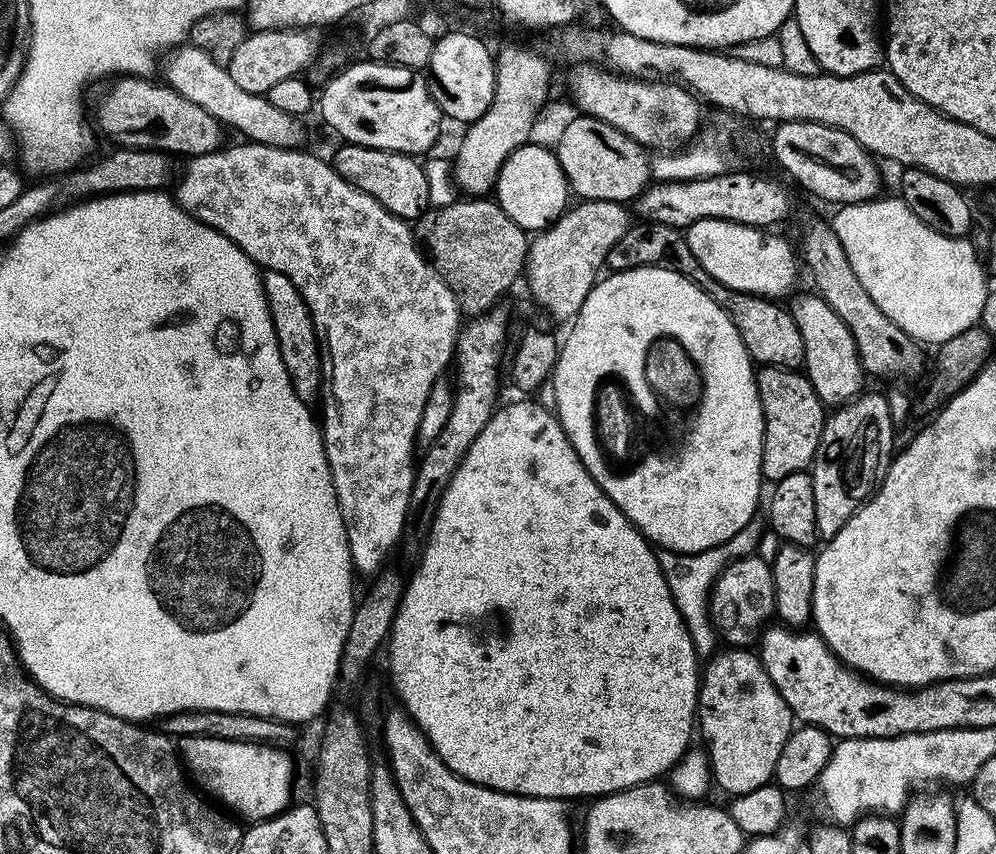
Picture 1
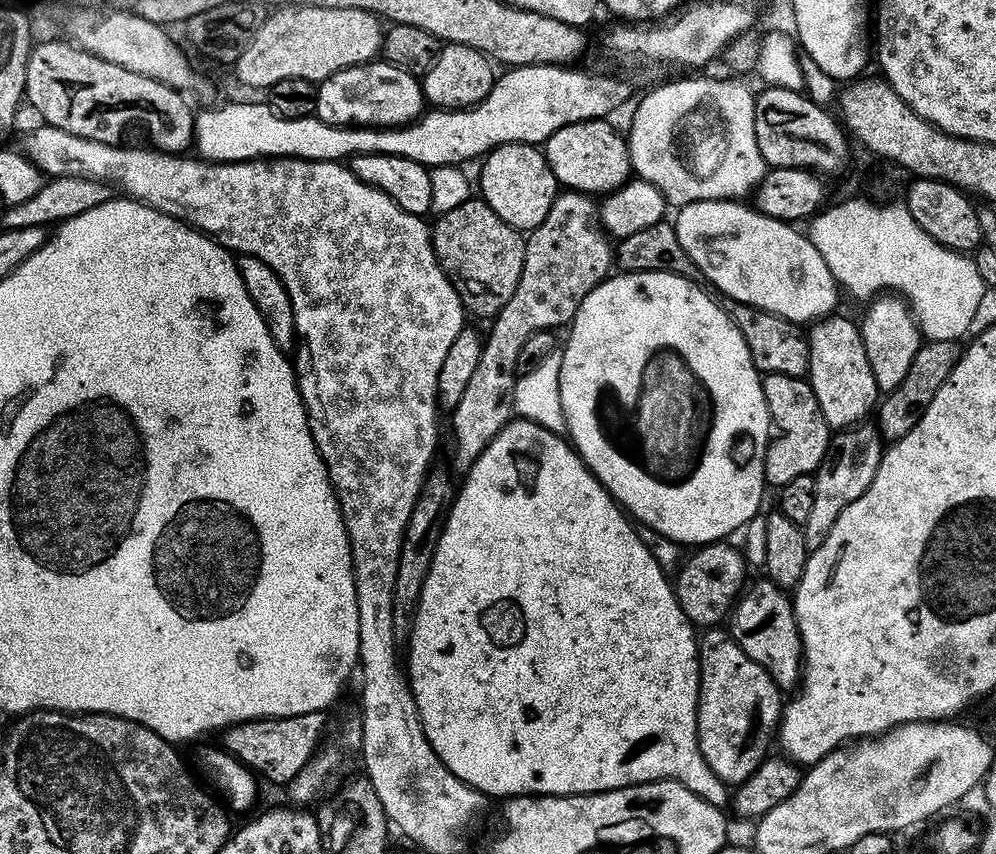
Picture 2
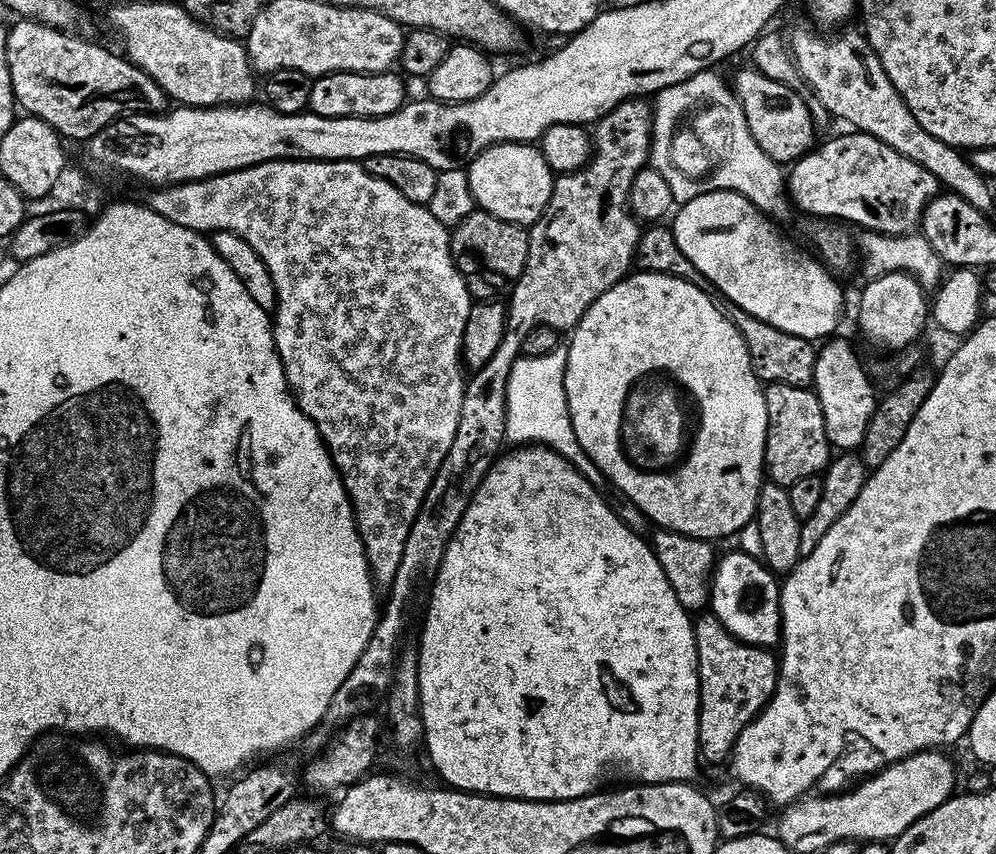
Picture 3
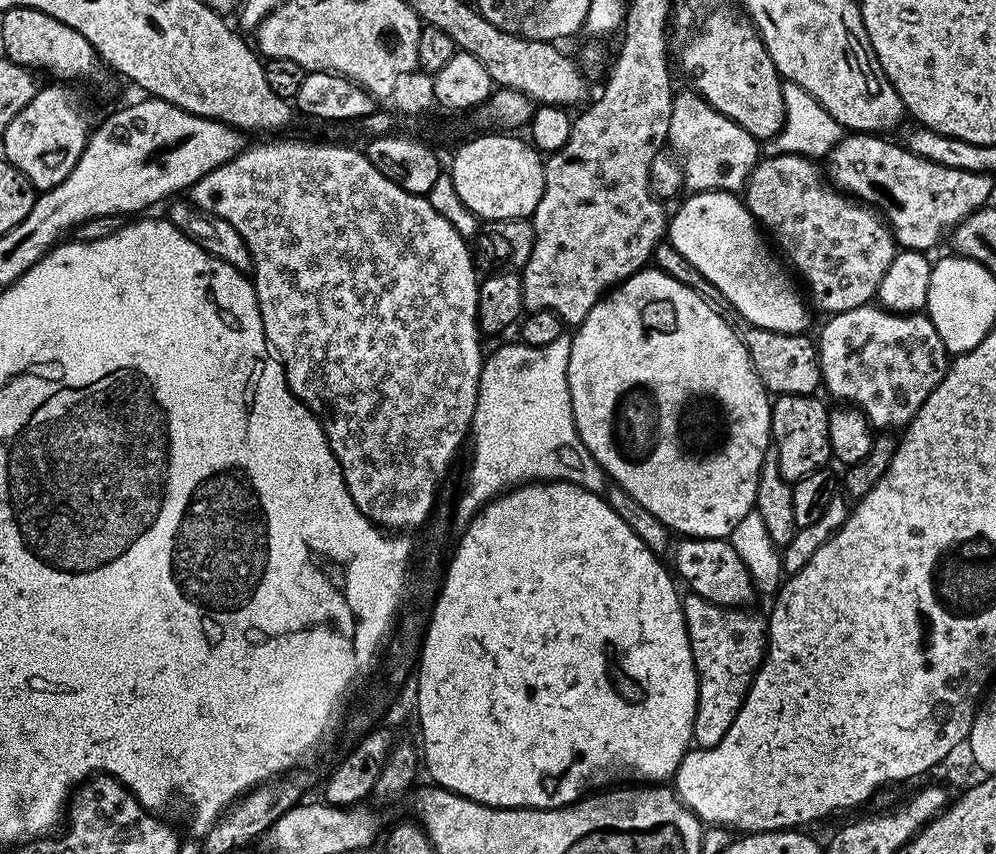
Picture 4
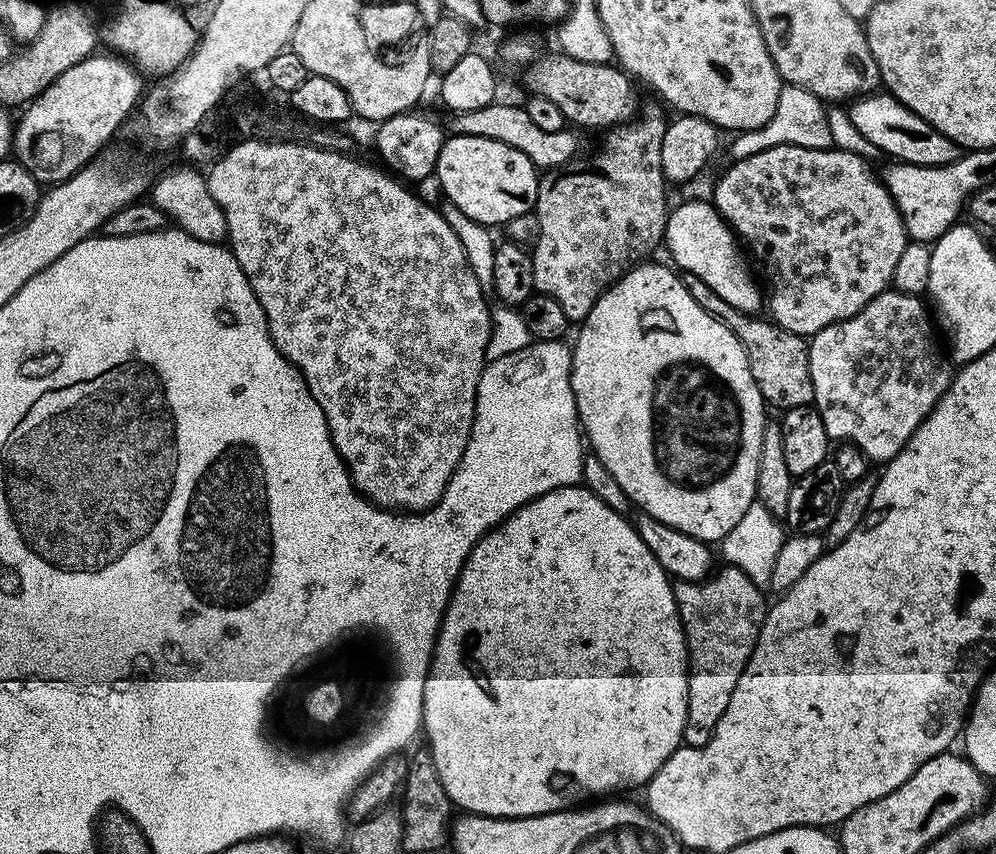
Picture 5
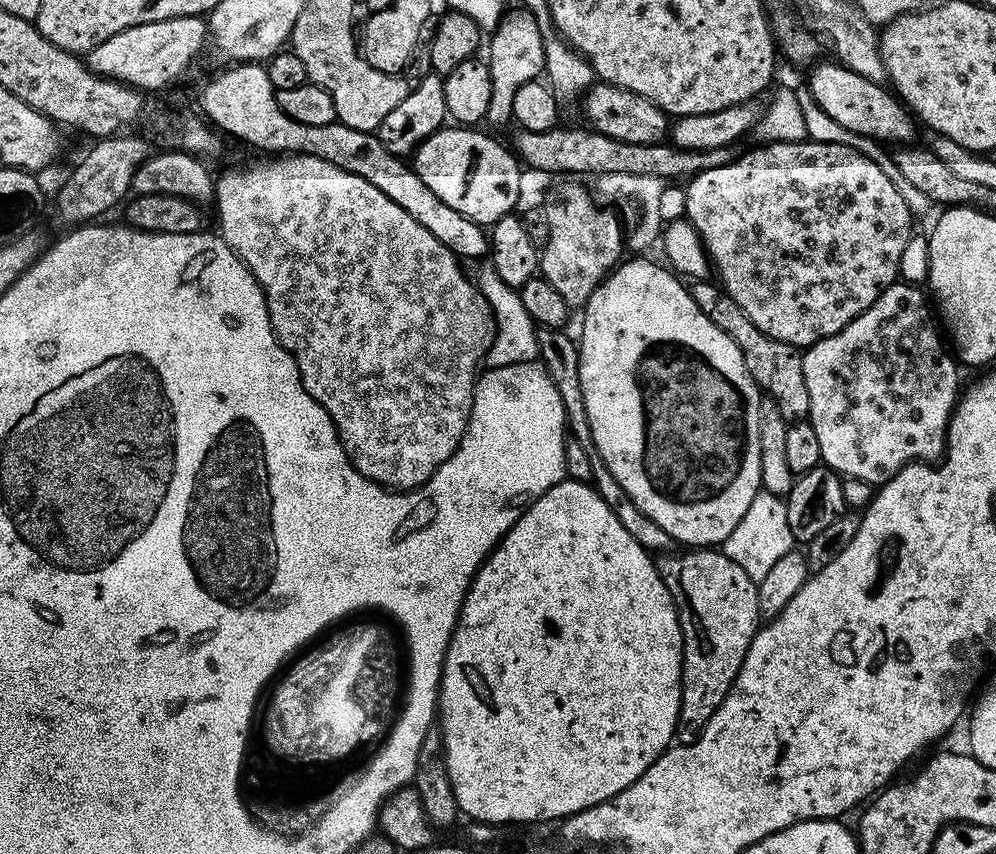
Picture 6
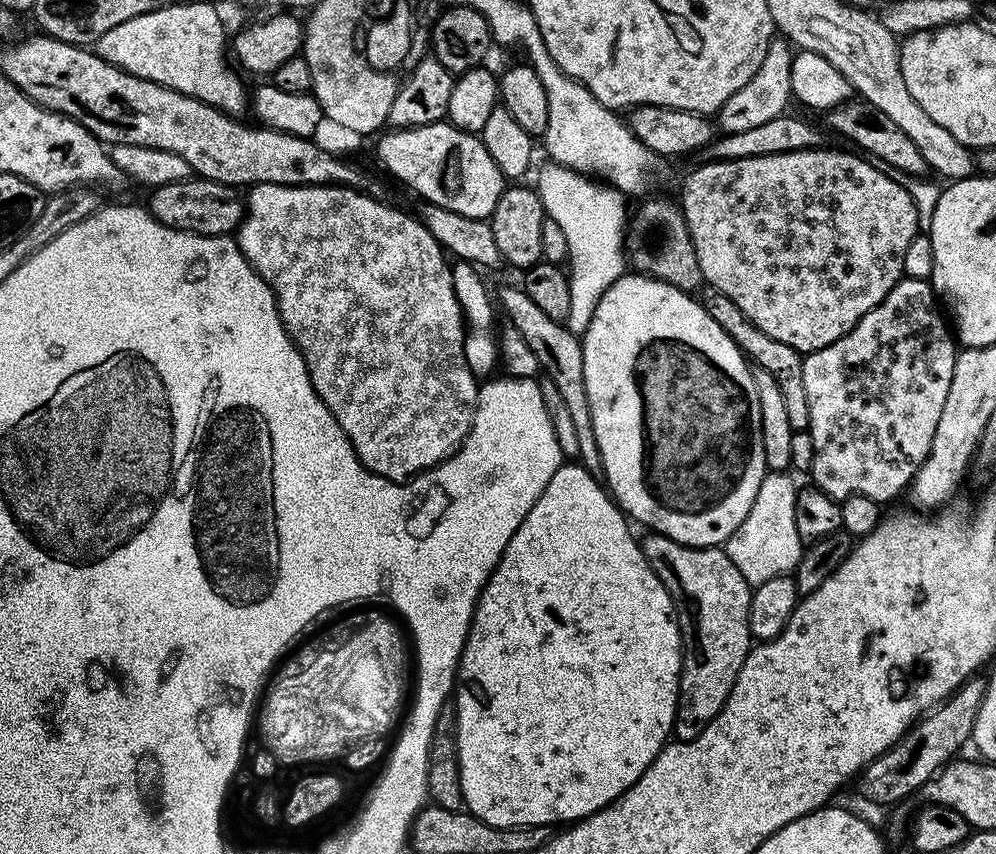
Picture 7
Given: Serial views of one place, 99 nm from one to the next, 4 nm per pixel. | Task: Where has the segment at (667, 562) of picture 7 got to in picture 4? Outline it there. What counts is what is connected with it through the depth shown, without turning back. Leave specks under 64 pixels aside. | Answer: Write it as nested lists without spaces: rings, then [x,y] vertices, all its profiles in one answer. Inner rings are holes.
[[[685,595],[682,600],[684,606],[684,621],[690,638],[690,650],[696,667],[696,681],[698,682],[698,698],[696,699],[696,717],[692,727],[692,738],[697,748],[713,748],[722,742],[726,730],[734,722],[738,710],[744,704],[746,694],[750,690],[756,671],[764,660],[764,651],[768,649],[768,626],[763,615],[755,616],[744,608],[724,608],[721,604],[710,602],[701,596]]]

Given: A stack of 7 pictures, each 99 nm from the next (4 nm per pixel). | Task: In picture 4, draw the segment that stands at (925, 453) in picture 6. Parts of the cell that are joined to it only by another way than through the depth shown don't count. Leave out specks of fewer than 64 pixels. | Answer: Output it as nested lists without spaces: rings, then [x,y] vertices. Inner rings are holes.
[[[869,302],[854,310],[829,315],[818,335],[820,378],[823,391],[845,405],[859,409],[876,430],[903,430],[916,417],[922,402],[948,373],[950,353],[943,345],[934,322],[923,311],[898,313]]]

